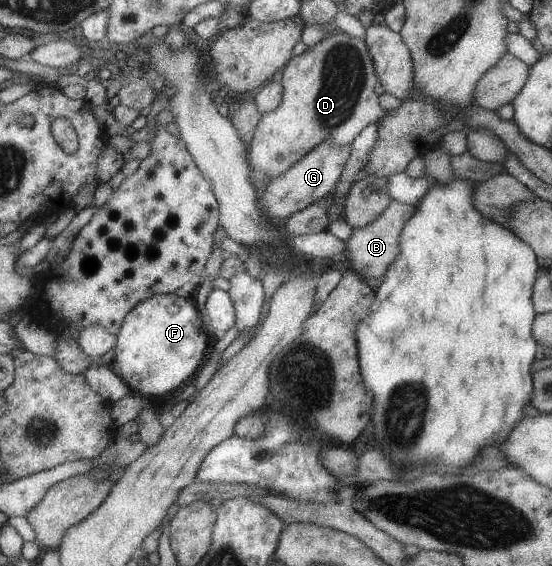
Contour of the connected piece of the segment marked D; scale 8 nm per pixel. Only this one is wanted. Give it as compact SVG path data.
M339 30L326 35L325 38L318 44L308 48L304 54L296 57L294 56L283 71L282 81L285 93L282 104L280 107L278 107L278 109L274 109L274 111L263 114L262 120L260 121L258 128L255 130L255 137L249 146L249 162L254 175L266 175L269 180L276 179L276 177L284 175L284 173L286 173L286 171L288 171L292 165L296 165L296 163L298 163L302 157L306 157L306 155L308 155L312 149L316 149L316 147L318 147L318 145L320 145L320 143L322 143L326 137L332 137L336 145L352 143L355 137L358 136L358 133L360 133L362 129L366 127L366 125L376 123L380 117L386 117L386 110L378 107L378 97L376 97L376 93L374 93L374 87L376 87L376 73L377 71L375 70L373 57L369 53L369 47L366 46L364 40L350 37L350 35L347 35Z

